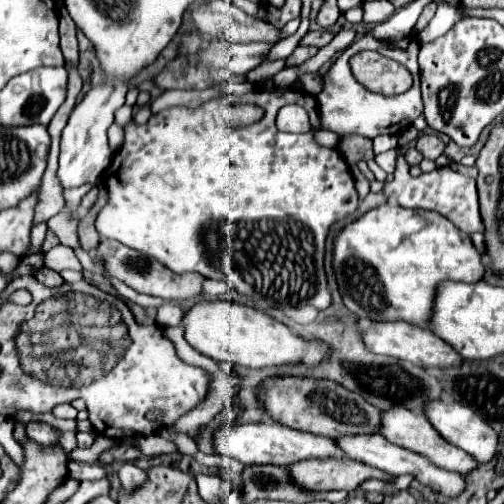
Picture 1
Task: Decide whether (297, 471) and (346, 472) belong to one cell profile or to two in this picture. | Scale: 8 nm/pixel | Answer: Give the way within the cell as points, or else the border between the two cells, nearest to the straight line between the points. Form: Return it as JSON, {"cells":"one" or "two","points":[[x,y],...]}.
{"cells":"one","points":[[319,475]]}

